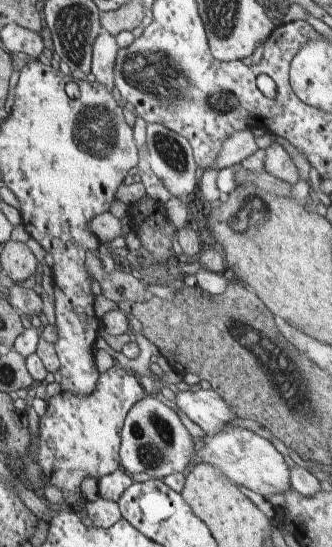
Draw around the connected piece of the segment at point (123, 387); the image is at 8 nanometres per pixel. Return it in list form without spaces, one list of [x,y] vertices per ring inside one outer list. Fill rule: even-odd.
[[[114,365],[112,368],[99,374],[98,382],[94,392],[86,396],[78,396],[67,391],[62,391],[50,398],[47,403],[45,414],[39,420],[38,435],[32,435],[29,438],[28,452],[24,456],[17,455],[16,462],[24,478],[28,478],[25,468],[36,459],[41,470],[41,479],[44,482],[40,490],[35,490],[37,493],[45,490],[46,484],[56,486],[65,498],[65,507],[74,506],[78,501],[83,501],[80,484],[85,478],[94,477],[100,480],[102,476],[108,476],[112,472],[121,468],[120,465],[120,443],[122,427],[126,415],[130,408],[139,400],[142,400],[148,392],[140,384],[138,376],[128,374],[126,369],[122,369],[119,365]]]

